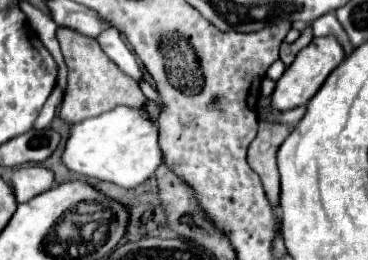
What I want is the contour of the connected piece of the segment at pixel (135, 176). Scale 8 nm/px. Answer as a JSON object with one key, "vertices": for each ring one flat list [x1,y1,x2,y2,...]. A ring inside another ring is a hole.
{"vertices":[[148,100,142,108,116,106,96,118,88,118,72,126,62,162,84,176,114,182,122,188,136,188,146,182,164,162,158,146,158,112,162,104]]}

